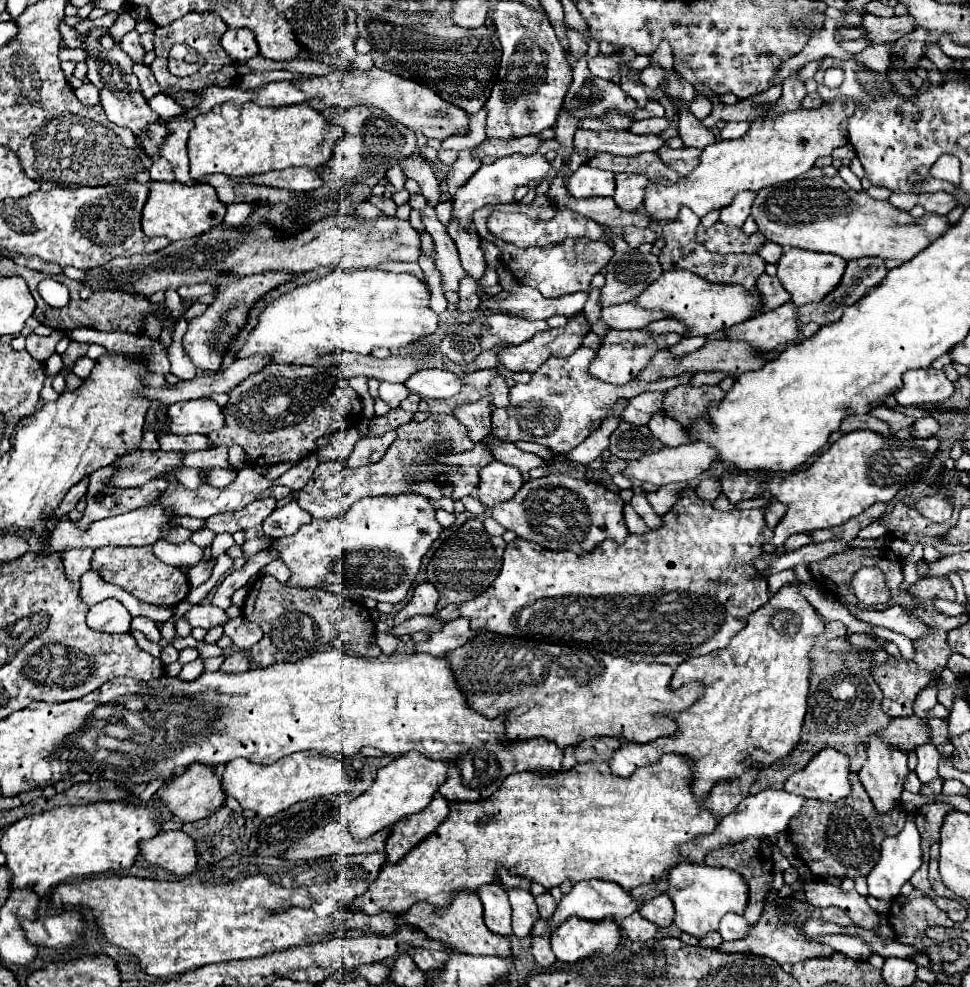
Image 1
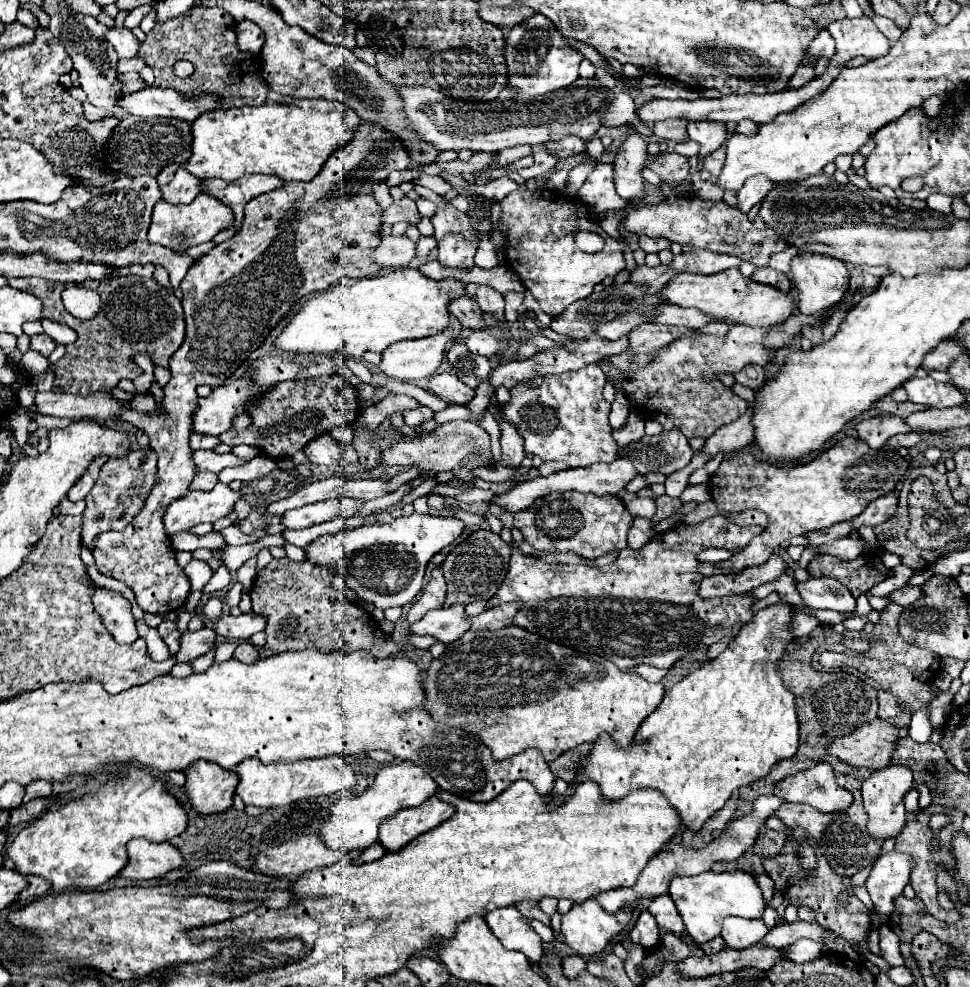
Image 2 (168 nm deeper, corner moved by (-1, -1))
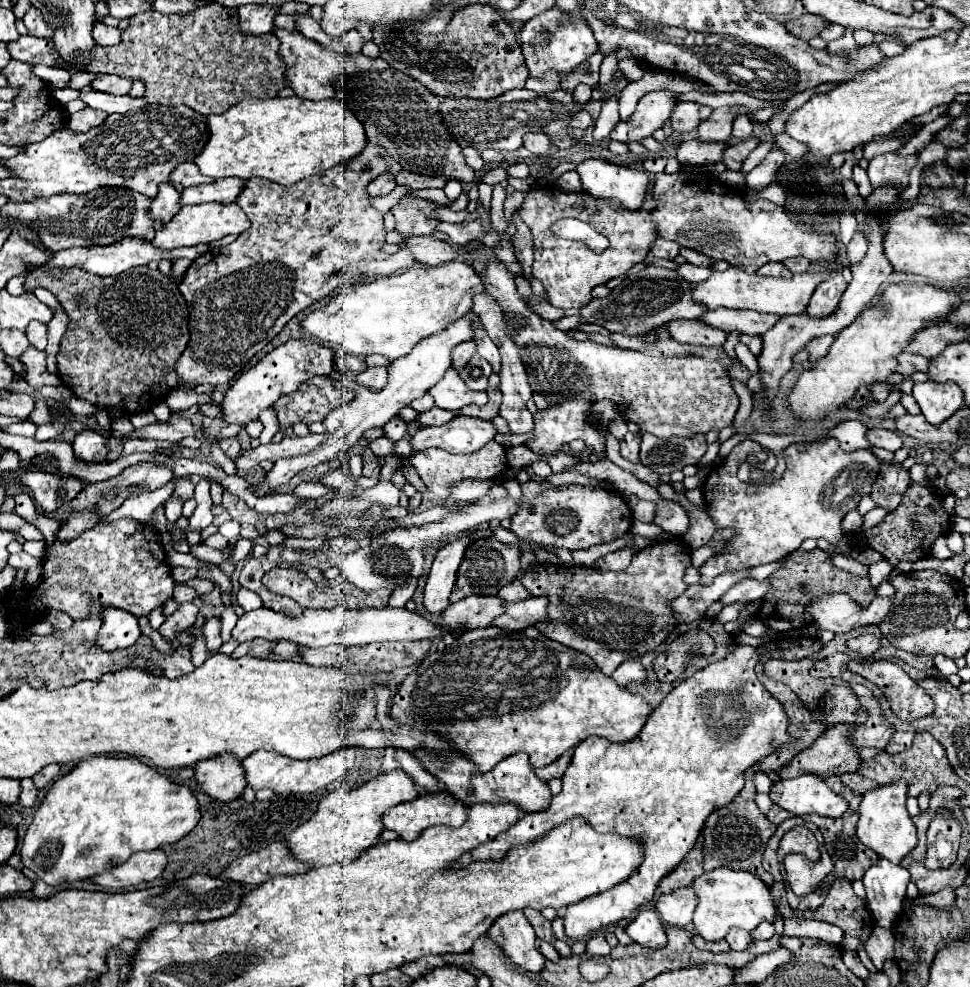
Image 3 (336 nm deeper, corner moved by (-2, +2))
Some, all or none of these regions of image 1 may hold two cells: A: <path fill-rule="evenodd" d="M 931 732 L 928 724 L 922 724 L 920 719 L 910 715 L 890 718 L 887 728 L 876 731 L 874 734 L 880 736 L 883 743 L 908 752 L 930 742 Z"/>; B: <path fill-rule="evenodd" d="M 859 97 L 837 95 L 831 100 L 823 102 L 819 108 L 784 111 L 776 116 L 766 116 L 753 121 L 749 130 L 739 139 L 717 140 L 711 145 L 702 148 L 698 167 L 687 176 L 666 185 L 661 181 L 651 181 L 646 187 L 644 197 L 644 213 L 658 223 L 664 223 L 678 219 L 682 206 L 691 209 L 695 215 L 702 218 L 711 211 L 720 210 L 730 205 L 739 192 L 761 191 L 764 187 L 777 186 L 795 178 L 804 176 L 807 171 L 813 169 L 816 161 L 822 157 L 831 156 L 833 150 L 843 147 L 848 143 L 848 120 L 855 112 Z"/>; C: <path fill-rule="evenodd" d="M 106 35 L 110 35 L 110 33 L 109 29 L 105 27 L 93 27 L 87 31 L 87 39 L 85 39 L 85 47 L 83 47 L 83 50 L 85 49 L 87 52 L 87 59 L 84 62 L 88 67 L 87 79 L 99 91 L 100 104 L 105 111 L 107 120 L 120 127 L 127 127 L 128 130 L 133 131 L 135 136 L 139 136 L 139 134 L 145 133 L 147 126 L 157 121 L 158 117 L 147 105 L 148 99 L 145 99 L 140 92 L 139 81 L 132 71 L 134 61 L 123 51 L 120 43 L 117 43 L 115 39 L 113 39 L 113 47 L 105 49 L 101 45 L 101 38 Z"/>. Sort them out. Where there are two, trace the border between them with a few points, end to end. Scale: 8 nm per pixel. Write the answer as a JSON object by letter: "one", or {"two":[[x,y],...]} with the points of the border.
{"A":"one","B":"one","C":"one"}

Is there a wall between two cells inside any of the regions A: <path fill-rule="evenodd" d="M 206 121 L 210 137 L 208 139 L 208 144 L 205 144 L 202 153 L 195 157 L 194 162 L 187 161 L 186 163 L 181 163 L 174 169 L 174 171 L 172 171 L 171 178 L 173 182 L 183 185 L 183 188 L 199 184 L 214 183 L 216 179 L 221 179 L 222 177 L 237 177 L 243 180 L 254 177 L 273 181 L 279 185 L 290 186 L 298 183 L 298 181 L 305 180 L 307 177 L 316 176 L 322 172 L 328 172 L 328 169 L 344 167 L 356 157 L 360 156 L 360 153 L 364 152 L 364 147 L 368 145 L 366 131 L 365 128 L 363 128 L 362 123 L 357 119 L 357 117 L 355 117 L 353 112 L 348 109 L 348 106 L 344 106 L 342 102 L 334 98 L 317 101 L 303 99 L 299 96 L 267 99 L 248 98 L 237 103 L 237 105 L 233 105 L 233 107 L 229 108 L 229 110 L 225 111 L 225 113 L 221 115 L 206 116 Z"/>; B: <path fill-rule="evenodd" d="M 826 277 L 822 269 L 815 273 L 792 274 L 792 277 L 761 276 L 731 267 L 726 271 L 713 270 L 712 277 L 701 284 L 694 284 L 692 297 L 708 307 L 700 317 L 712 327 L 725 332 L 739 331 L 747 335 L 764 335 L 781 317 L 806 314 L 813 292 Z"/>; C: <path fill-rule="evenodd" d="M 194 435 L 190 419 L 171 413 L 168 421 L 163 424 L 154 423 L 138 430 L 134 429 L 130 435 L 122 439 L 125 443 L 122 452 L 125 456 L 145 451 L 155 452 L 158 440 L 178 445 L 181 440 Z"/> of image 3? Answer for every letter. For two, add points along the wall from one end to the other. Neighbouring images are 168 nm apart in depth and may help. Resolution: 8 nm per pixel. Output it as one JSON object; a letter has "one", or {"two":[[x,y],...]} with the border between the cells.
{"A":{"two":[[194,161],[194,164],[202,174],[215,180]]},"B":{"two":[[708,310],[723,306],[732,309],[757,310],[759,312],[777,314],[780,317]]},"C":{"two":[[156,441],[150,438],[135,437],[129,438],[125,443]]}}

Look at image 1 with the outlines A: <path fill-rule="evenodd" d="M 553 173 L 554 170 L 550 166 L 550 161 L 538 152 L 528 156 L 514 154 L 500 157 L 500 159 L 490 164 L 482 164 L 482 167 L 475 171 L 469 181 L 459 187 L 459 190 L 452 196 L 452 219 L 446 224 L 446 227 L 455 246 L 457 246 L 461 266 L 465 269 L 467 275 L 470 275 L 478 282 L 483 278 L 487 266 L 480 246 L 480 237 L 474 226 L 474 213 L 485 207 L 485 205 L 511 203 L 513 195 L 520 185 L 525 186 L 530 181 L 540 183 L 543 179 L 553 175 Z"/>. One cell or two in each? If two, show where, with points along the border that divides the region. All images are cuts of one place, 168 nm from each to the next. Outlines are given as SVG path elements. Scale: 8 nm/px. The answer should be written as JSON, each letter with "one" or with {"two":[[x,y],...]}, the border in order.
{"A":{"two":[[451,219],[455,219],[465,230],[475,232]]}}

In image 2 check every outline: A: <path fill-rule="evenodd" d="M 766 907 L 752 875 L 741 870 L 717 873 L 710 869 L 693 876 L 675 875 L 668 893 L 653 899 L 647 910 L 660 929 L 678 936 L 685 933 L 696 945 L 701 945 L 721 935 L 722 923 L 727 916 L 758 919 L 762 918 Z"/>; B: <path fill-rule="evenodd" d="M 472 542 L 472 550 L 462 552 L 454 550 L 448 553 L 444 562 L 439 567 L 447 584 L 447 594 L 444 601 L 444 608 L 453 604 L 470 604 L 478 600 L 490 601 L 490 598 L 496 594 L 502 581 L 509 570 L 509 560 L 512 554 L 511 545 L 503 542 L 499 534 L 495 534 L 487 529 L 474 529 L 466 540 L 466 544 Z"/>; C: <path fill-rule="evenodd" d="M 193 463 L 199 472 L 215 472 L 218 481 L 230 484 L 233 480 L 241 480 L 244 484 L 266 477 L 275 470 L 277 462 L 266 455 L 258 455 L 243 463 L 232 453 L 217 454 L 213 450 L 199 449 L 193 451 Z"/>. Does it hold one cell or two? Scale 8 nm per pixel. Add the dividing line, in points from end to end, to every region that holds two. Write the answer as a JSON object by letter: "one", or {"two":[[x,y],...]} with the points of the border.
{"A":{"two":[[668,893],[677,909],[685,932]]},"B":"one","C":{"two":[[243,464],[223,467],[216,472]]}}

